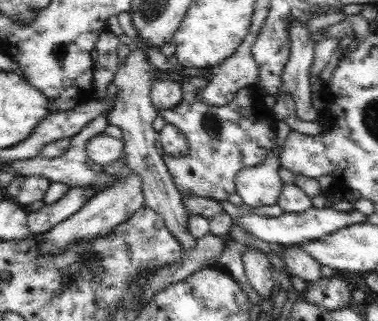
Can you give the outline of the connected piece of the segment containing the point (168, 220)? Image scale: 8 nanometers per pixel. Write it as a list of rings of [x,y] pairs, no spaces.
[[[140,47],[131,48],[132,53],[125,59],[125,63],[115,73],[114,84],[118,87],[117,101],[113,110],[106,114],[109,125],[118,126],[122,130],[124,141],[125,161],[127,169],[135,171],[143,181],[143,193],[145,193],[145,207],[156,212],[162,219],[163,225],[171,233],[171,237],[179,243],[181,252],[191,252],[197,244],[198,238],[193,236],[189,229],[190,212],[183,203],[183,196],[173,182],[173,177],[167,170],[163,161],[161,150],[155,147],[158,135],[153,131],[151,123],[158,115],[151,103],[152,70],[155,69],[147,59],[147,54]]]

